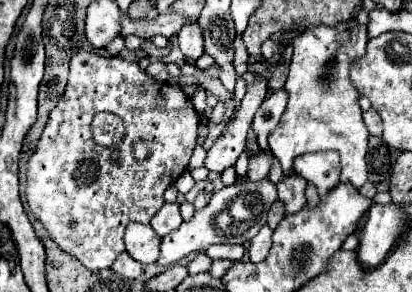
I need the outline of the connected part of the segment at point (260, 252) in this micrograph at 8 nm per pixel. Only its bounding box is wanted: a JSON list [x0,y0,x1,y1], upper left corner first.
[249,226,273,262]

